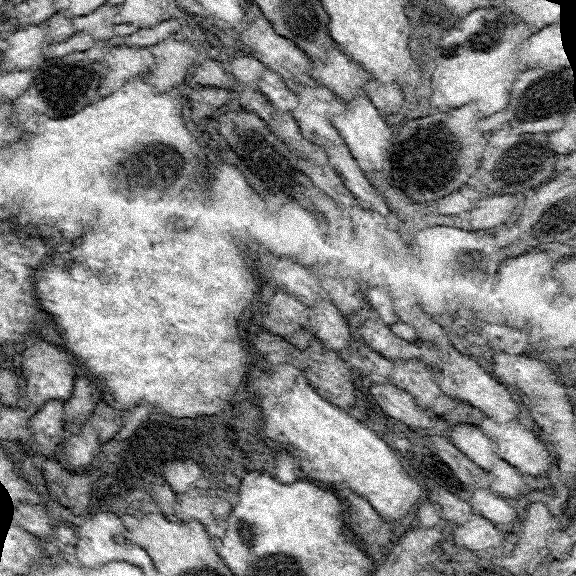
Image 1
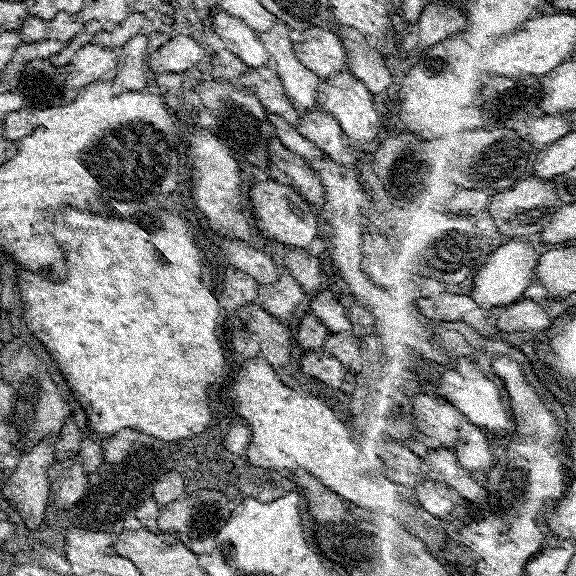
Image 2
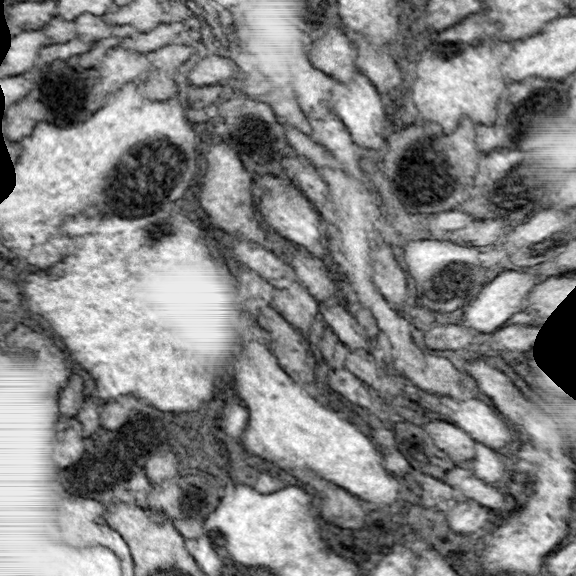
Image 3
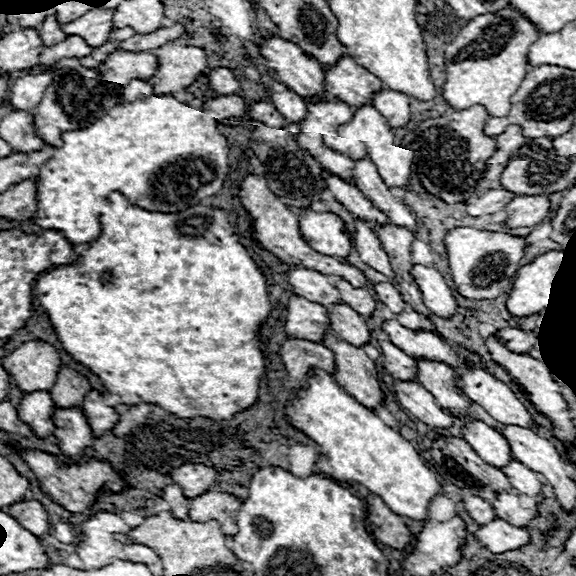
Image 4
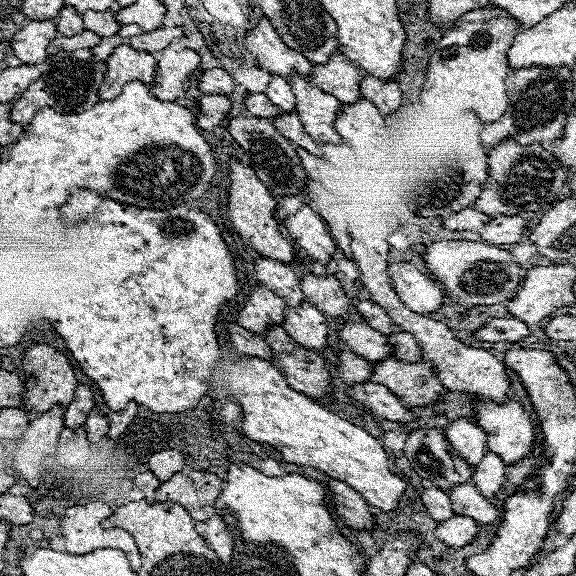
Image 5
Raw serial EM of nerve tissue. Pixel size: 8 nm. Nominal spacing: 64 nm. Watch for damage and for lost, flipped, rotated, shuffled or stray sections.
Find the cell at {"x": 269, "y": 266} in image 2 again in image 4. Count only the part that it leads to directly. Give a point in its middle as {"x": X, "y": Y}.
{"x": 307, "y": 283}

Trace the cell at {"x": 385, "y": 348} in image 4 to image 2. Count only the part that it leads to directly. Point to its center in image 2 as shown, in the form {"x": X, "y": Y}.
{"x": 311, "y": 334}

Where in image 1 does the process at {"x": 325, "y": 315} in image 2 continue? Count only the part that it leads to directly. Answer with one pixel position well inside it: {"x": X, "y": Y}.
{"x": 379, "y": 338}

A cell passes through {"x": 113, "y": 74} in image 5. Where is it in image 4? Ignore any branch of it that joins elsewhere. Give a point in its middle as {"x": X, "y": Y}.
{"x": 122, "y": 67}

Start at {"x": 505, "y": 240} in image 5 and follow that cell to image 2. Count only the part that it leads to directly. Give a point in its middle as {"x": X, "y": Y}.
{"x": 467, "y": 202}

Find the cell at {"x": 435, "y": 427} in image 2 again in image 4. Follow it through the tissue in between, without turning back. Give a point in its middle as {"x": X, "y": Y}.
{"x": 493, "y": 447}

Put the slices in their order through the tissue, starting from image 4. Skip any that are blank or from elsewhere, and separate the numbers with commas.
4, 1, 5, 3, 2

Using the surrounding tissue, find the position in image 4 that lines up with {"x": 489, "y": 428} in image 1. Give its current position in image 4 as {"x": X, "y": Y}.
{"x": 490, "y": 424}

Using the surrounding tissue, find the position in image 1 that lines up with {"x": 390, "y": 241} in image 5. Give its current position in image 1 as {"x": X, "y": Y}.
{"x": 379, "y": 230}

